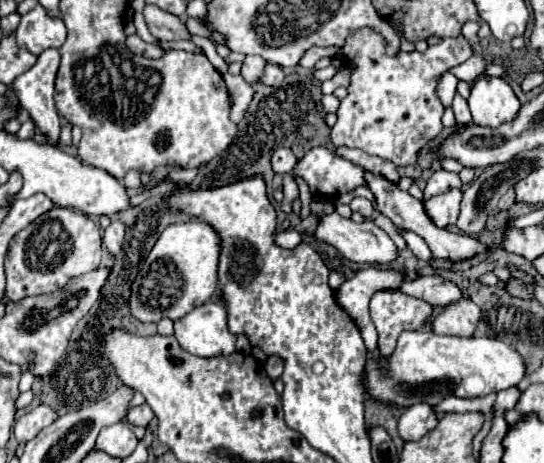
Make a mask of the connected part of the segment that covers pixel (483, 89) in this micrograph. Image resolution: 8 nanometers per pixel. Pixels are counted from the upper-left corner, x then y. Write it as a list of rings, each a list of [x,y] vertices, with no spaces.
[[[484,76],[472,86],[468,106],[478,126],[498,126],[502,122],[514,120],[520,100],[516,98],[510,84],[502,78]]]

